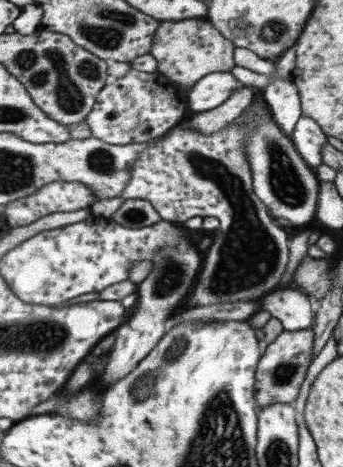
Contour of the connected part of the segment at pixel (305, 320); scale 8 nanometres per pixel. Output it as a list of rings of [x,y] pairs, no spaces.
[[[279,288],[260,297],[261,309],[281,321],[284,329],[299,331],[311,328],[315,321],[309,295],[299,289]]]

